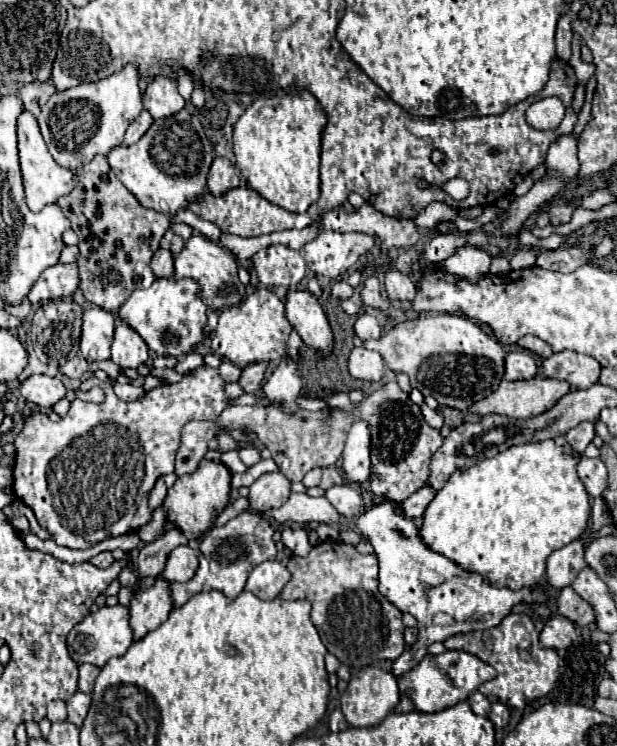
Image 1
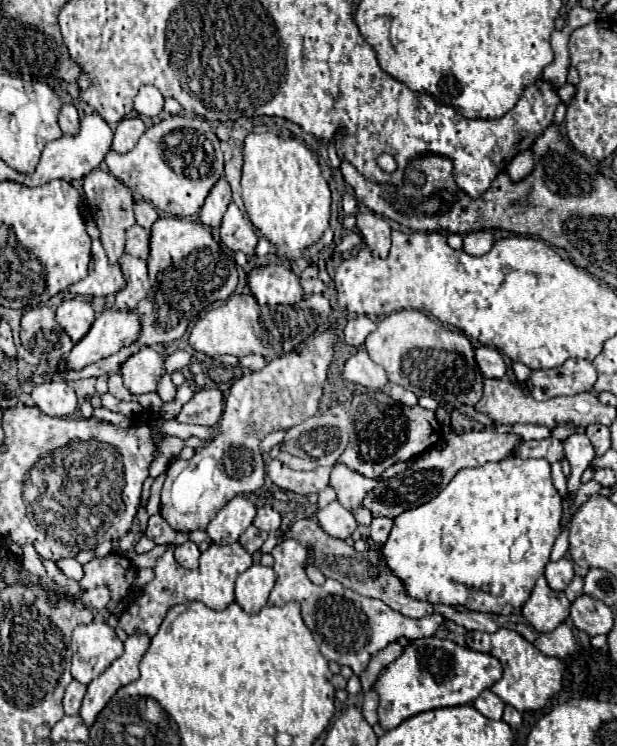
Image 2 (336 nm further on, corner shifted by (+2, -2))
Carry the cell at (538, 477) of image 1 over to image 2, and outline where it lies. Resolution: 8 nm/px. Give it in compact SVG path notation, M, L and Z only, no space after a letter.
M514 454L514 456L510 456L502 462L492 462L492 464L480 466L480 468L460 470L452 478L452 482L436 498L432 498L430 502L426 502L418 508L412 508L408 512L402 512L400 516L396 516L394 518L394 528L392 528L386 544L382 546L382 556L386 558L386 564L390 566L390 570L402 580L406 592L412 598L428 600L428 602L434 602L434 604L464 606L468 610L480 610L480 612L490 612L490 614L512 614L512 610L524 606L524 602L530 598L530 592L534 588L536 578L544 574L544 566L550 562L552 546L554 546L554 542L556 542L556 538L560 536L560 530L562 530L560 520L562 520L562 498L560 498L560 494L556 492L556 488L552 484L550 462L548 460L522 460L520 456Z

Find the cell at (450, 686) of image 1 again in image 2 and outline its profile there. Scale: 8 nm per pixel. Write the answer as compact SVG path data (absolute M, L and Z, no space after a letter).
M436 636L414 640L404 648L404 654L398 660L386 666L380 680L376 680L376 690L380 694L380 726L384 730L390 730L406 718L426 710L472 704L476 696L500 680L500 676L502 666L490 654L462 648L450 640L440 640Z

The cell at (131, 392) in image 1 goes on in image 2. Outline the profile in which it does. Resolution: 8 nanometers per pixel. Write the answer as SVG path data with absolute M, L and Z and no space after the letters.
M164 216L160 218L154 226L152 226L152 236L150 236L150 256L148 256L148 274L150 274L150 292L148 296L138 304L138 314L140 314L140 322L142 322L142 332L138 342L134 342L128 348L122 348L118 354L104 358L96 364L90 364L86 368L82 368L80 372L76 370L62 370L62 372L43 373L34 376L34 384L41 384L52 381L72 382L72 380L82 380L82 378L98 378L98 376L106 376L110 372L116 372L118 366L130 356L134 354L138 348L142 346L156 346L156 344L168 344L172 340L178 340L190 322L194 322L198 318L200 312L204 312L210 304L214 302L224 302L228 300L236 286L238 286L238 270L236 270L236 262L234 258L230 258L228 254L222 252L222 248L218 246L218 242L212 238L210 228L206 228L202 222L196 220L186 220L186 218L176 218L176 216Z

